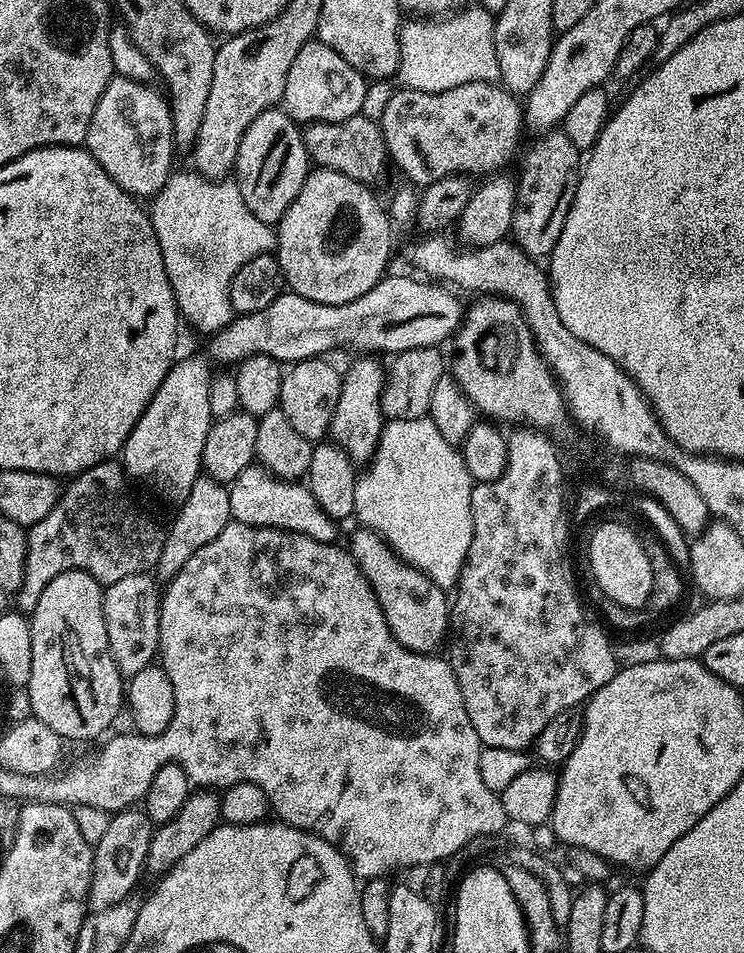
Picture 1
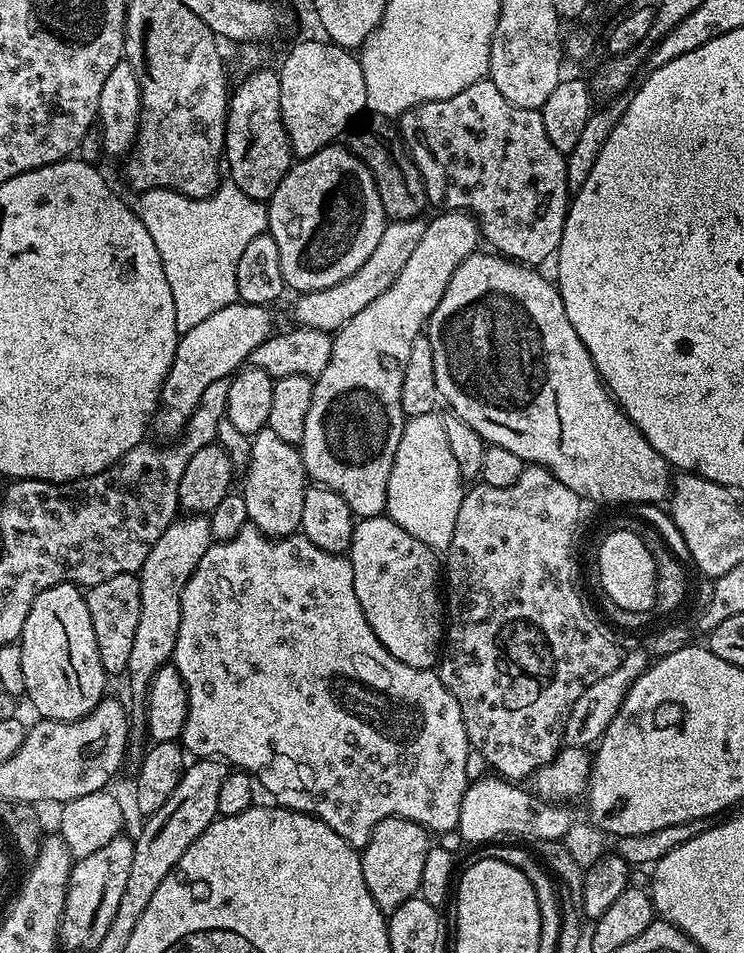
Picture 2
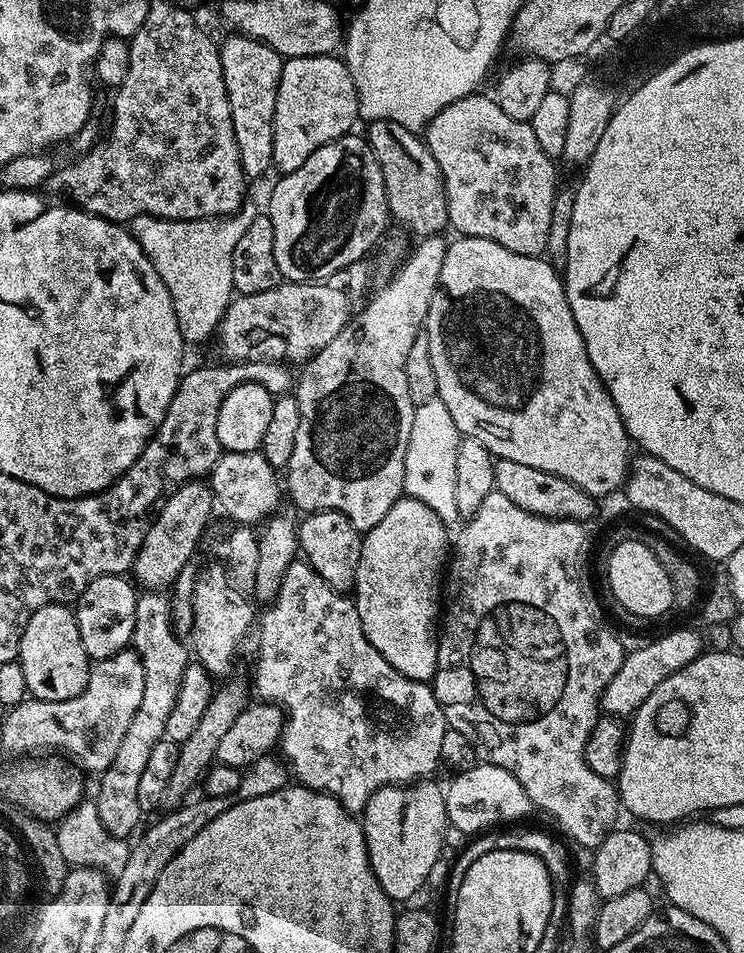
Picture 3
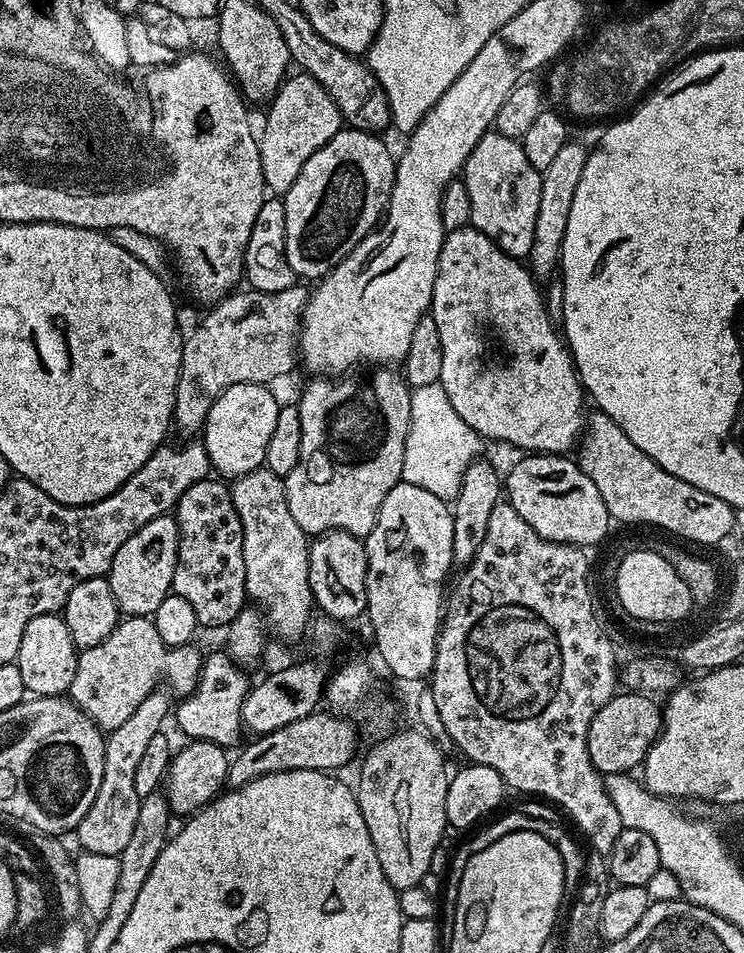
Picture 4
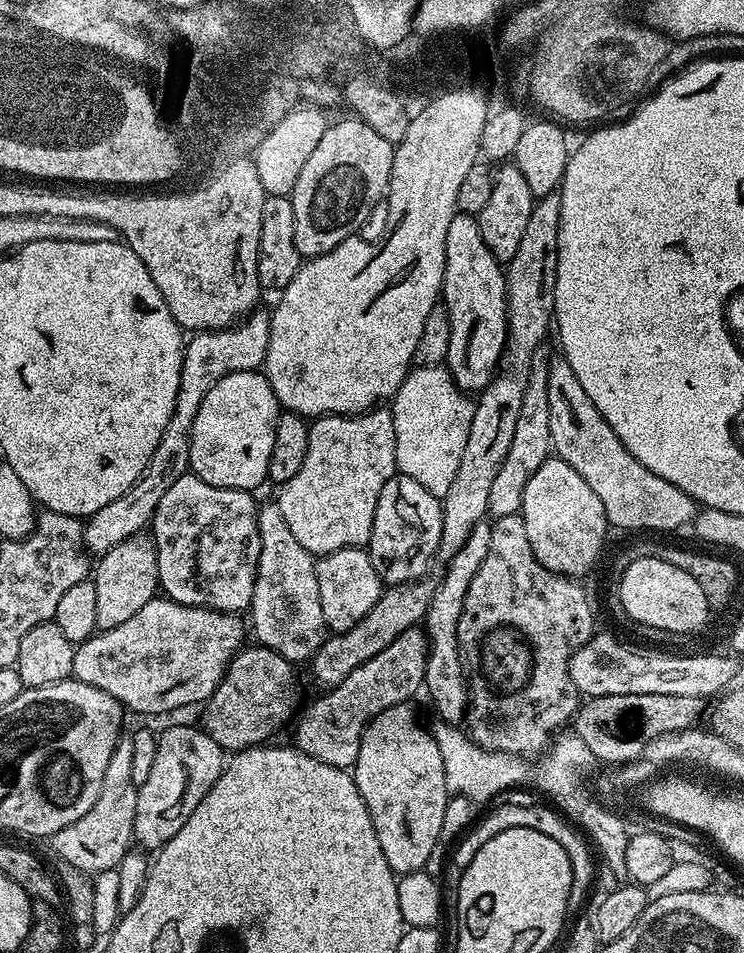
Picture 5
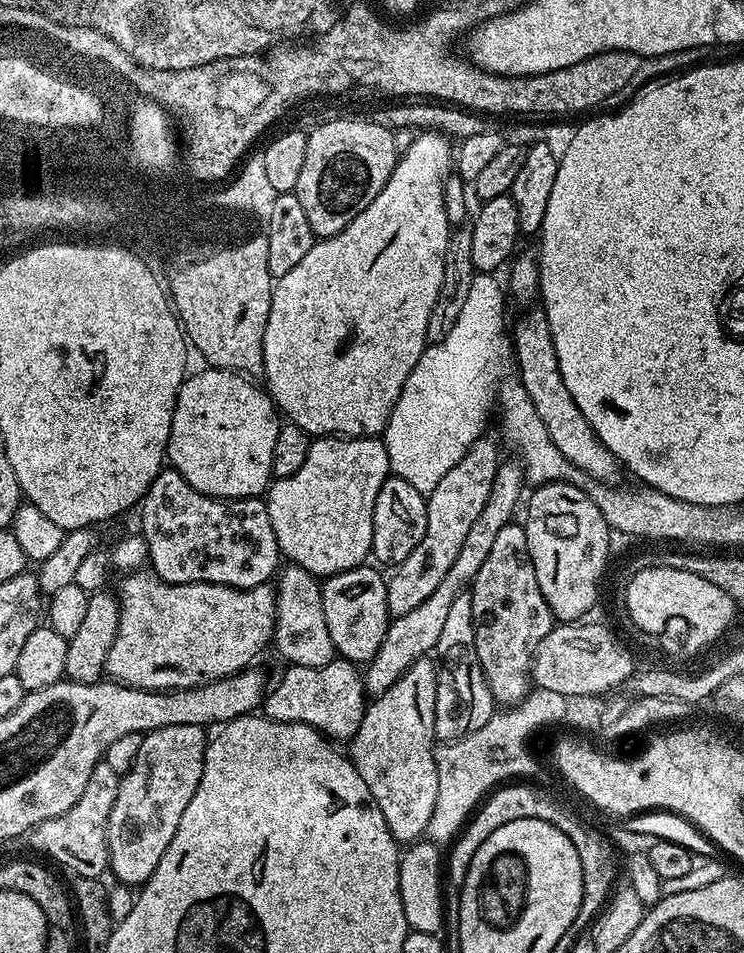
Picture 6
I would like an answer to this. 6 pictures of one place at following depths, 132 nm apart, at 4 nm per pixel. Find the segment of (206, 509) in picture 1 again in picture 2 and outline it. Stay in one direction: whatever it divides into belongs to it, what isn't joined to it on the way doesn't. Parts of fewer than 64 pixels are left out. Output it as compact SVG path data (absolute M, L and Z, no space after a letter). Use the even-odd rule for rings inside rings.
M184 514L154 542L154 550L138 573L142 590L142 611L138 613L138 631L134 634L134 646L130 650L130 662L126 679L132 696L140 702L147 701L152 675L169 663L178 638L178 626L182 623L182 590L194 574L202 554L213 544L212 521L204 514Z

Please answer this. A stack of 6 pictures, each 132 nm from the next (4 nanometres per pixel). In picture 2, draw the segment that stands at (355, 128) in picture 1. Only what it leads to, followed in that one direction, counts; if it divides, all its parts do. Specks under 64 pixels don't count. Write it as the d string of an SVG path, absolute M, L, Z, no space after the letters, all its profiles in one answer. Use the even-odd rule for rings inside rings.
M372 114L367 118L369 120L359 121L360 129L356 133L353 131L347 137L346 146L370 170L378 186L378 198L382 198L385 217L389 221L415 220L421 215L420 211L423 208L429 207L422 174L418 174L418 166L414 166L412 156L404 145L404 137L400 135L399 127L386 116Z

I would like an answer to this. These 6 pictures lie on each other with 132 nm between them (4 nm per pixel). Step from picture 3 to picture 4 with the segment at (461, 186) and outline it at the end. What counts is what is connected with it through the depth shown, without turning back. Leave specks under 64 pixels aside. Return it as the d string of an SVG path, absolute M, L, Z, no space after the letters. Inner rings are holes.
M489 130L470 150L462 169L466 194L470 194L470 224L490 238L507 256L523 261L534 246L534 222L542 194L541 169L530 166L520 140Z

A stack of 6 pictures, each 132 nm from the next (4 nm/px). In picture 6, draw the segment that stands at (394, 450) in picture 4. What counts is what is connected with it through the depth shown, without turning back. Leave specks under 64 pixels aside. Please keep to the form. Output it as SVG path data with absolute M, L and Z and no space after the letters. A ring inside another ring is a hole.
M375 436L313 439L301 468L281 480L273 479L266 493L281 557L317 578L361 567L372 551L374 502L389 475L383 439Z

